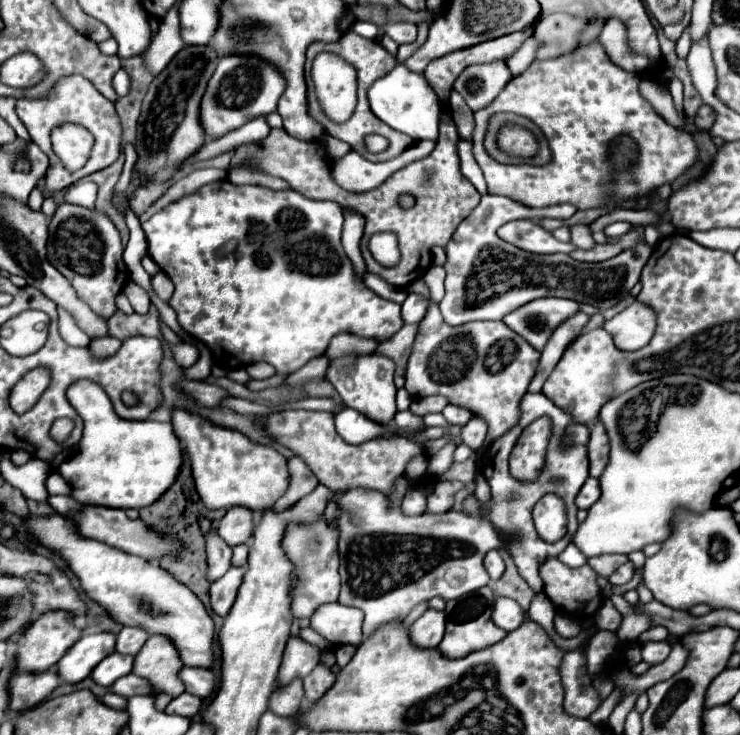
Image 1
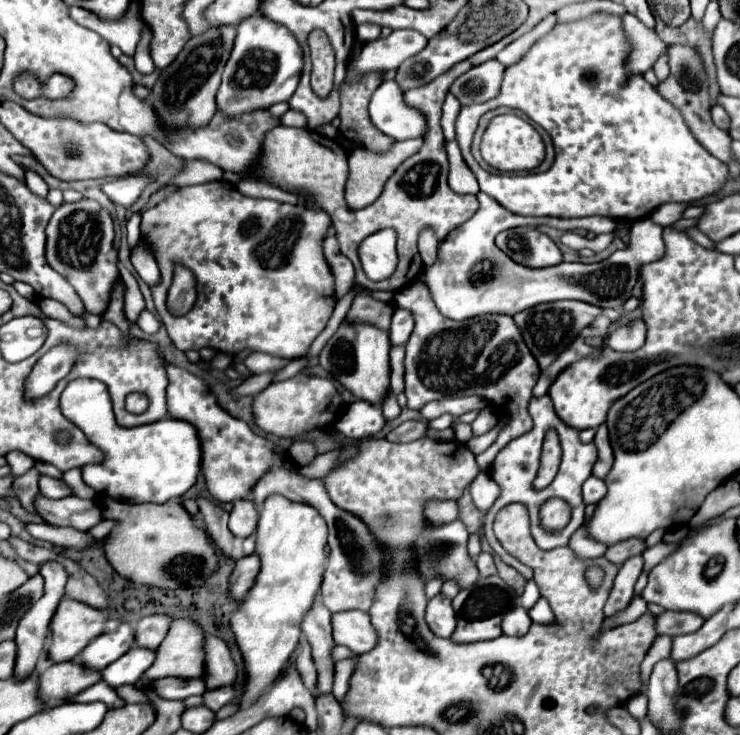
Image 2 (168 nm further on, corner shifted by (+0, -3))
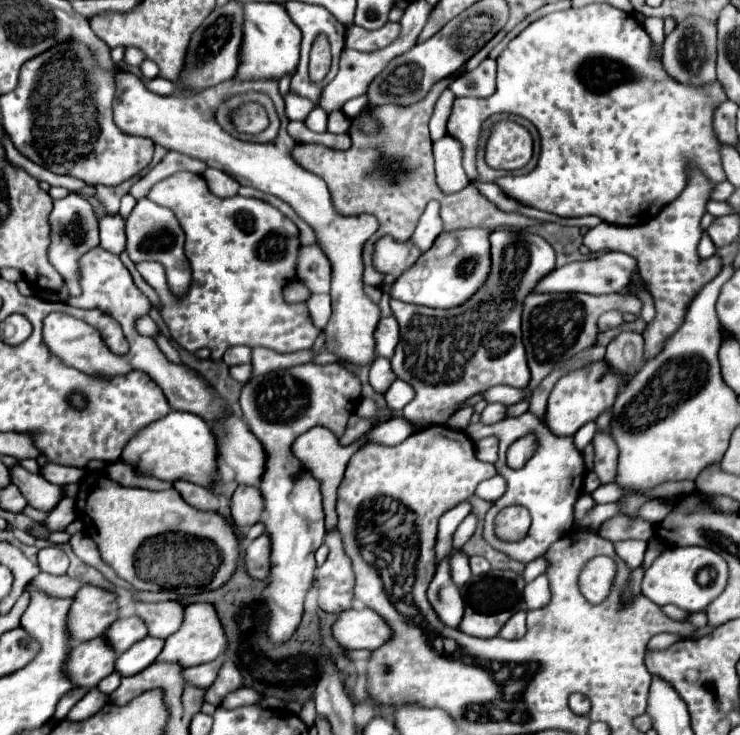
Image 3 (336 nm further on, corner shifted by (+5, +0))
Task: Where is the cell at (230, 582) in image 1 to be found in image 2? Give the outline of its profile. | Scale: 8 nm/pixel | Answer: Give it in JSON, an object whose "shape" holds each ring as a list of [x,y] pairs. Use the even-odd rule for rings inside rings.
{"shape":[[[255,553],[237,561],[235,571],[233,571],[231,579],[229,579],[231,581],[231,591],[233,591],[231,595],[233,595],[233,599],[243,599],[247,595],[249,587],[253,587],[253,583],[255,583],[259,567],[261,567],[261,563],[259,563]]]}

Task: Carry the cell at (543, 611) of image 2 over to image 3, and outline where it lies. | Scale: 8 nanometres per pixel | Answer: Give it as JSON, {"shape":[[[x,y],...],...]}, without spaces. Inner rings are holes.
{"shape":[[[542,574],[534,582],[526,584],[524,588],[524,602],[528,610],[538,610],[546,606],[550,600],[550,588],[548,588],[548,578]]]}

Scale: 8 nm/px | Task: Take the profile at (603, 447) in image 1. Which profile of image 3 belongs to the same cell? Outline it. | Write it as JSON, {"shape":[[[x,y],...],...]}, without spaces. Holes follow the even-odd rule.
{"shape":[[[598,430],[592,438],[594,446],[594,472],[602,484],[614,482],[616,464],[618,464],[618,448],[608,432]]]}

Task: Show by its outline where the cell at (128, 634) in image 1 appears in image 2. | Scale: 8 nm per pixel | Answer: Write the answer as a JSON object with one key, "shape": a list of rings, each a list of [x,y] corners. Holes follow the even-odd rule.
{"shape":[[[155,613],[155,615],[143,617],[135,625],[135,645],[157,649],[169,631],[169,625],[171,625],[171,617],[167,617],[167,615]]]}

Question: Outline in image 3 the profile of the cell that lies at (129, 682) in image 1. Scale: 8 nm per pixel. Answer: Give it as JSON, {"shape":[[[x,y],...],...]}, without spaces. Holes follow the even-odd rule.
{"shape":[[[224,656],[208,662],[208,664],[200,664],[200,666],[192,666],[192,668],[184,668],[182,670],[182,678],[196,686],[196,688],[208,688],[214,680],[216,680],[216,674],[220,670],[220,664],[224,662]]]}

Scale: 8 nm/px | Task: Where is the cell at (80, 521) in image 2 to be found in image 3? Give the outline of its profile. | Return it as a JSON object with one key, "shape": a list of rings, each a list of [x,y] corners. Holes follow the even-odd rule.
{"shape":[[[20,464],[10,470],[10,476],[12,476],[12,482],[24,494],[26,502],[36,510],[52,512],[64,498],[64,494],[58,494],[58,486],[50,484],[40,474],[32,474],[32,472],[24,470]]]}

